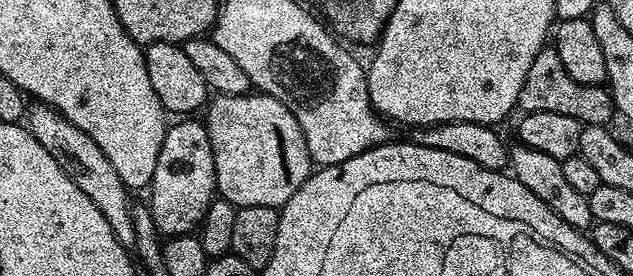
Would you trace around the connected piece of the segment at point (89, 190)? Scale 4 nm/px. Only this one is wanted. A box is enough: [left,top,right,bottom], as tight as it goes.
[27,105,136,248]

